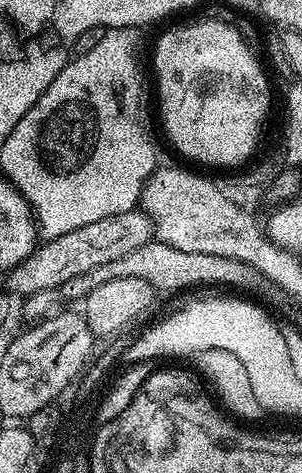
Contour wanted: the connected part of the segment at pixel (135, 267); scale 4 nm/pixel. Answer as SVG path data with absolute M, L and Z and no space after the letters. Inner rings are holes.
M153 239L142 243L142 247L121 255L119 259L112 260L111 263L102 263L91 271L86 271L86 275L74 275L74 279L66 279L66 283L58 286L54 293L53 290L46 289L23 298L24 313L28 317L36 317L32 319L43 319L53 312L52 297L57 297L60 301L80 303L86 295L90 295L90 291L94 291L94 287L102 287L102 283L110 283L110 279L126 277L146 279L153 289L161 294L192 289L195 285L229 285L232 289L252 289L256 281L258 282L256 270L246 263L220 255L198 255L194 251L178 251L178 247L170 247L165 241Z

